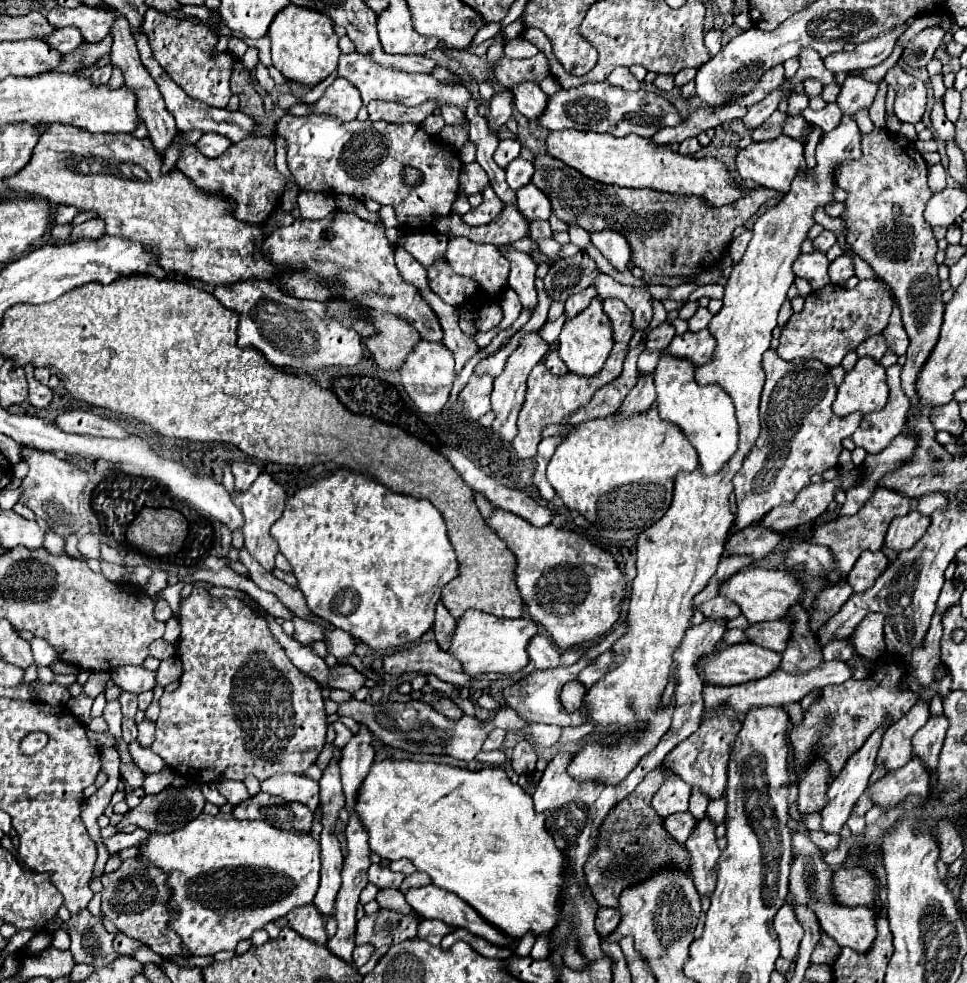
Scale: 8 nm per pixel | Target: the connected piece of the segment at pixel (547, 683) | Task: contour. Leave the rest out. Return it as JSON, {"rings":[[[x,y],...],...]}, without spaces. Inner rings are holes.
{"rings":[[[581,659],[571,667],[557,667],[557,669],[545,669],[545,671],[533,671],[531,675],[527,675],[527,685],[525,679],[517,681],[515,685],[505,689],[505,701],[511,709],[515,709],[523,719],[527,719],[529,723],[553,723],[559,727],[577,727],[583,725],[587,719],[585,707],[575,711],[575,713],[567,713],[559,701],[559,693],[561,687],[569,681],[575,681],[579,671],[583,671],[587,665],[591,663],[591,659]]]}

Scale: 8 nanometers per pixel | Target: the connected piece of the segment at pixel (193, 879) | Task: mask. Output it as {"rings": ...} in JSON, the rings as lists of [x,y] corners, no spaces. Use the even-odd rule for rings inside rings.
{"rings":[[[201,813],[179,831],[167,835],[151,833],[141,845],[139,857],[149,859],[169,873],[169,905],[179,911],[179,915],[173,917],[171,929],[181,935],[183,945],[191,955],[215,955],[217,951],[233,951],[235,945],[241,939],[249,939],[255,929],[263,929],[269,921],[287,915],[291,909],[311,903],[319,887],[319,855],[319,841],[315,841],[311,833],[281,831],[263,821],[239,821],[231,813],[219,813],[215,817]]]}

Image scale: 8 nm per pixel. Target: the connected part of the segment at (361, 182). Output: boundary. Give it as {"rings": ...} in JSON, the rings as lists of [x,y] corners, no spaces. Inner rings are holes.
{"rings":[[[285,115],[277,123],[277,135],[287,141],[287,165],[303,191],[335,191],[359,201],[373,199],[381,205],[391,205],[403,229],[419,229],[425,221],[433,225],[451,213],[451,205],[457,199],[461,173],[461,161],[455,157],[457,151],[439,143],[435,145],[433,137],[419,125],[395,125],[369,119],[343,123],[333,115]],[[407,167],[421,171],[425,181],[407,185],[403,181]]]}

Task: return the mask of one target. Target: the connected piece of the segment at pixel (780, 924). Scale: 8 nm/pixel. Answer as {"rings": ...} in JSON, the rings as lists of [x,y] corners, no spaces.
{"rings":[[[783,905],[773,921],[775,933],[779,935],[779,947],[781,947],[781,957],[783,959],[793,959],[797,955],[801,937],[803,937],[803,927],[795,919],[795,913],[791,905]]]}

